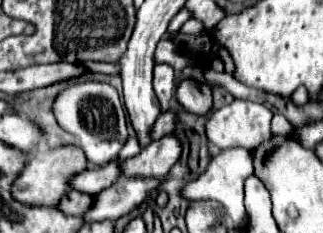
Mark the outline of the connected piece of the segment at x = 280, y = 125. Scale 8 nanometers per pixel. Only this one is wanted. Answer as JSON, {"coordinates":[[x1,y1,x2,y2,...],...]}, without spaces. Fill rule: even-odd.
{"coordinates":[[274,115,274,117,272,117,272,133,276,133,276,135,286,135,286,137,292,135,290,123,286,123,286,117,284,117,284,115]]}

